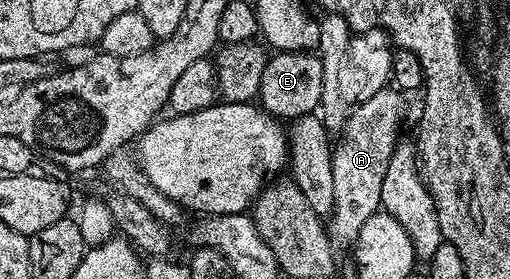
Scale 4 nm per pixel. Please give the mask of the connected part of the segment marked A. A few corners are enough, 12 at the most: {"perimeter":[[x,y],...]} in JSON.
{"perimeter":[[394,87],[354,105],[331,153],[332,245],[381,208],[400,143]]}

